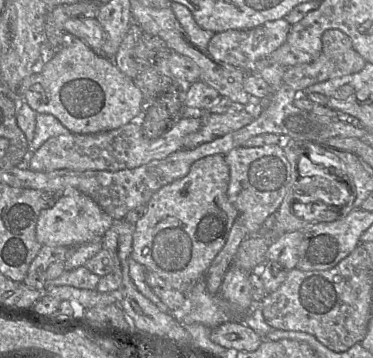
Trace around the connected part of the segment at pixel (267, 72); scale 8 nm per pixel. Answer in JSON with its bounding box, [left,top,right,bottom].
[207,18,291,95]

